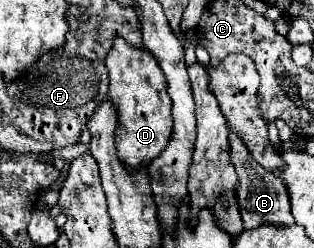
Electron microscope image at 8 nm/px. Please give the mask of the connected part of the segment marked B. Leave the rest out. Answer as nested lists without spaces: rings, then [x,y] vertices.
[[[230,132],[230,158],[234,160],[240,184],[238,184],[238,204],[242,212],[242,220],[246,228],[258,228],[262,224],[272,224],[272,226],[292,226],[294,218],[290,216],[290,200],[286,200],[286,188],[282,188],[282,180],[278,176],[266,172],[258,162],[252,160],[250,152],[246,152],[246,146],[242,140],[236,140],[234,132]]]

